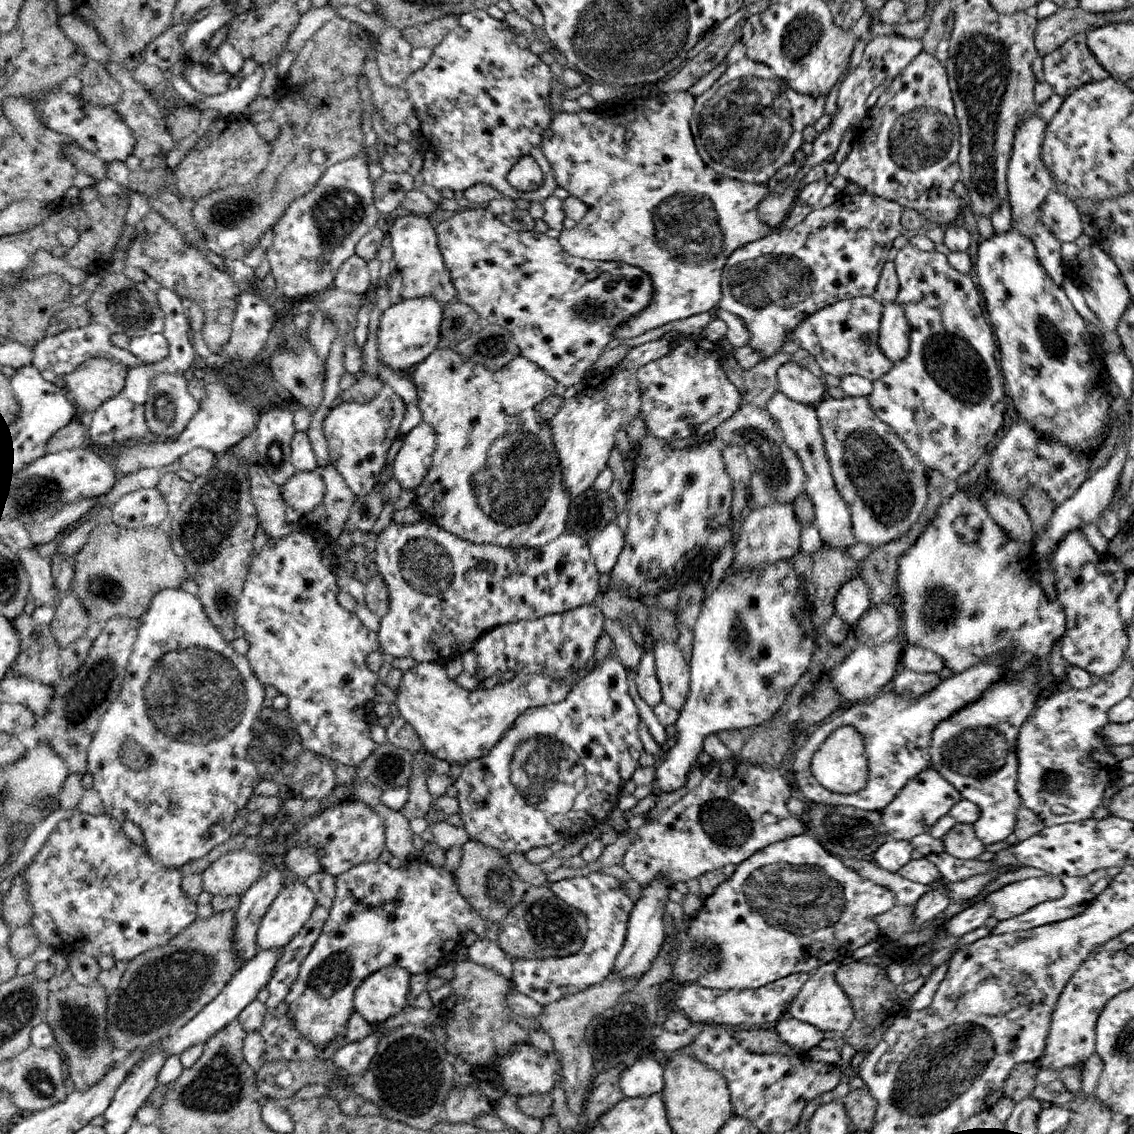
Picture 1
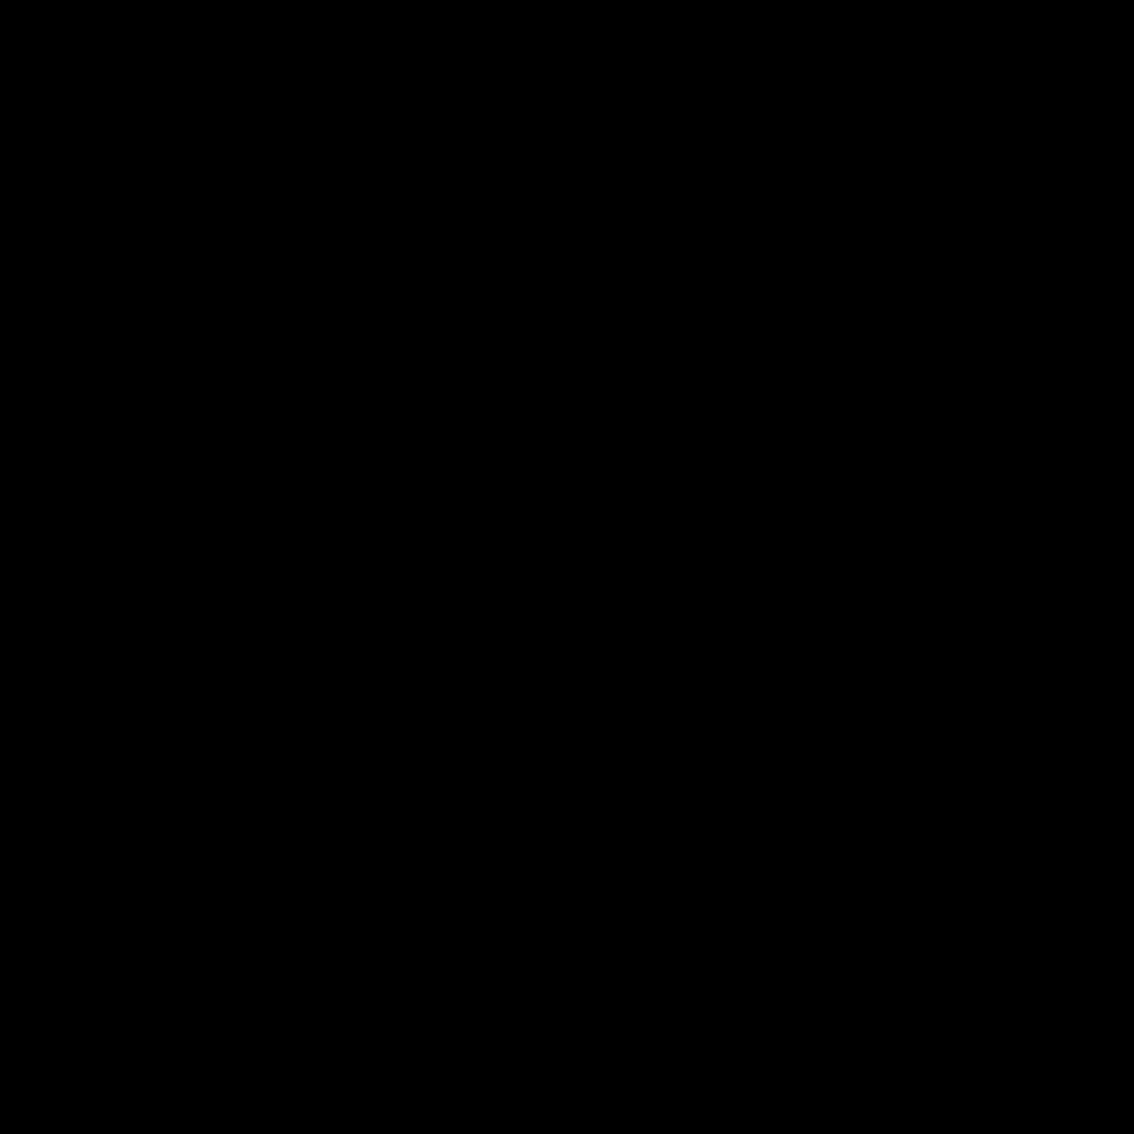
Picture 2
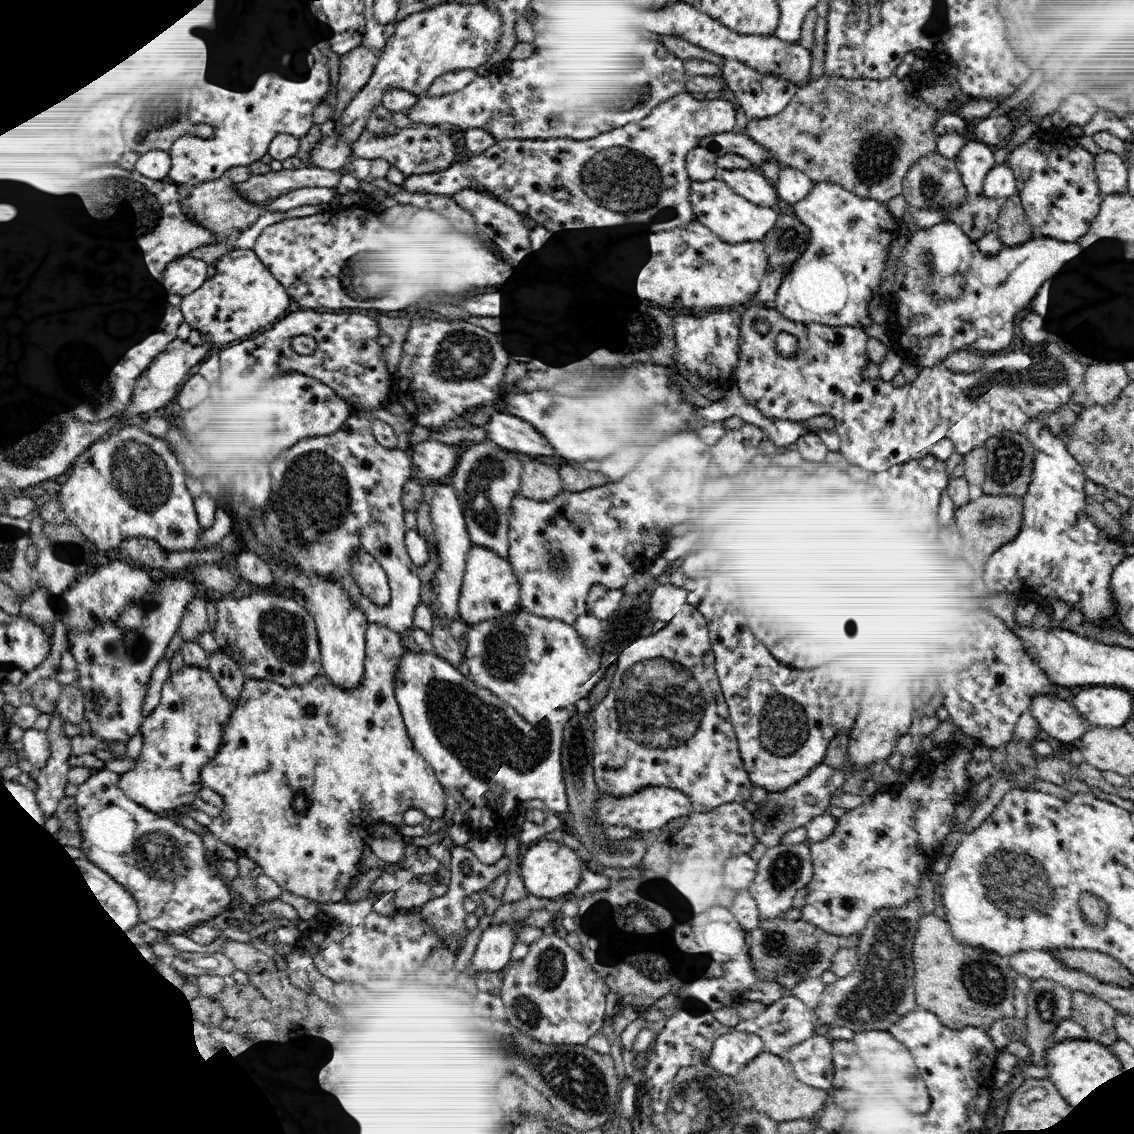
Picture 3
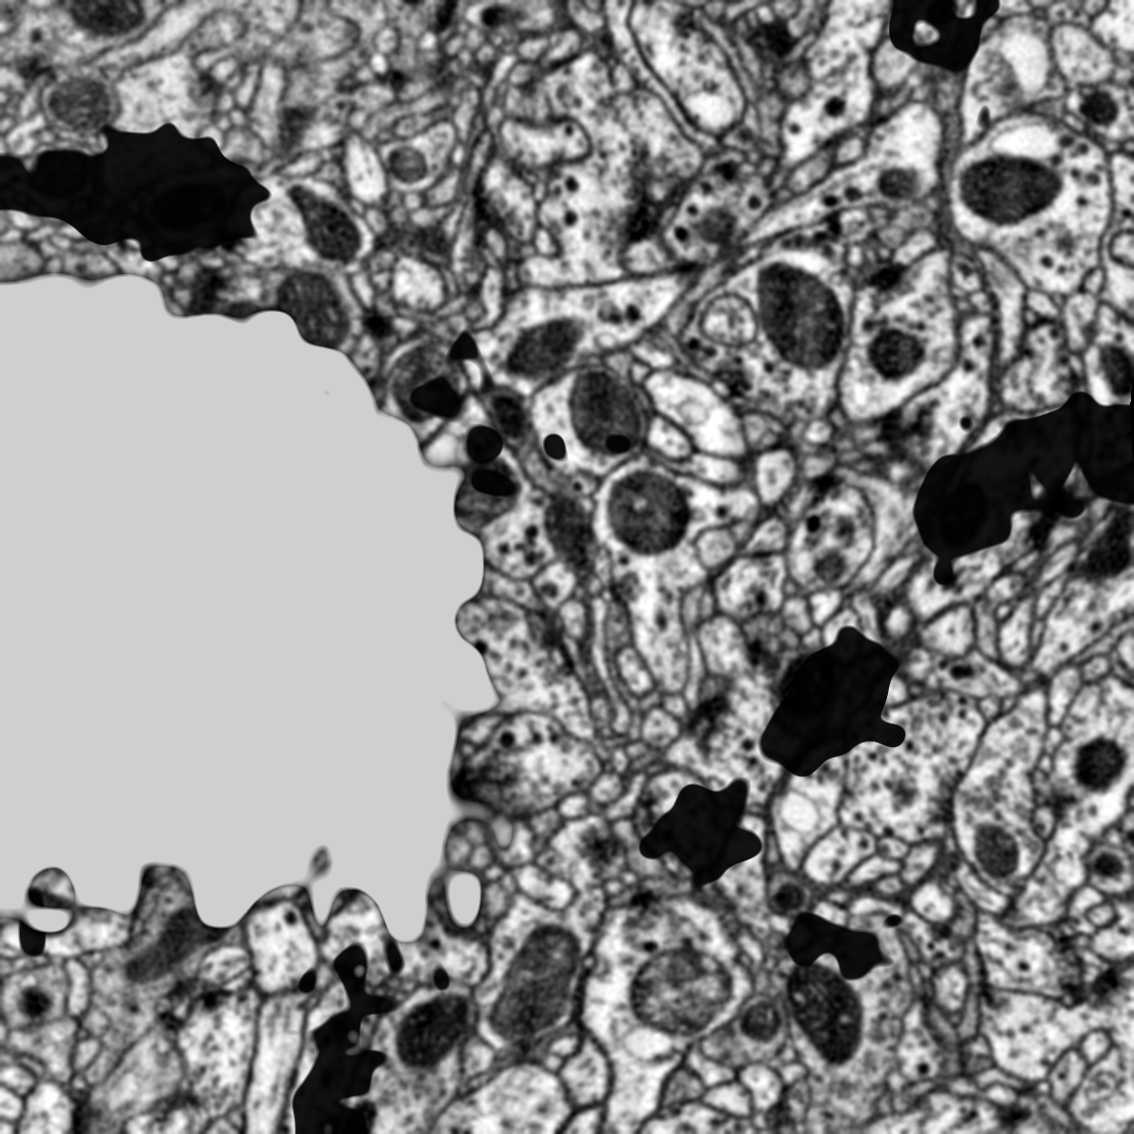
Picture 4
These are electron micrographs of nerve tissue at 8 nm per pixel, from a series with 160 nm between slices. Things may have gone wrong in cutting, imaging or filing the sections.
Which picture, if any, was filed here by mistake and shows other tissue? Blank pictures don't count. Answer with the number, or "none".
none

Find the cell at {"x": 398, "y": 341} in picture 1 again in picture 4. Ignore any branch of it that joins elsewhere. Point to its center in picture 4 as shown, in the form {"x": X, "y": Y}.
{"x": 418, "y": 286}

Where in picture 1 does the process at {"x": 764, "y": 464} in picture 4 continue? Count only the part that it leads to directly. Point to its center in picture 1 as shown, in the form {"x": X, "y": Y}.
{"x": 802, "y": 385}

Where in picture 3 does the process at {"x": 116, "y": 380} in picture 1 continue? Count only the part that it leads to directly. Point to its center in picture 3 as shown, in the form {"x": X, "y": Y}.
{"x": 777, "y": 1092}

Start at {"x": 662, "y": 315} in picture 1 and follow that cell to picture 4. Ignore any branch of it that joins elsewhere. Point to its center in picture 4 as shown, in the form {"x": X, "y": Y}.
{"x": 637, "y": 153}

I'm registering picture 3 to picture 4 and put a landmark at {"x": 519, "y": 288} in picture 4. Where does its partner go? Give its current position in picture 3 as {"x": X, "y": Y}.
{"x": 460, "y": 799}

